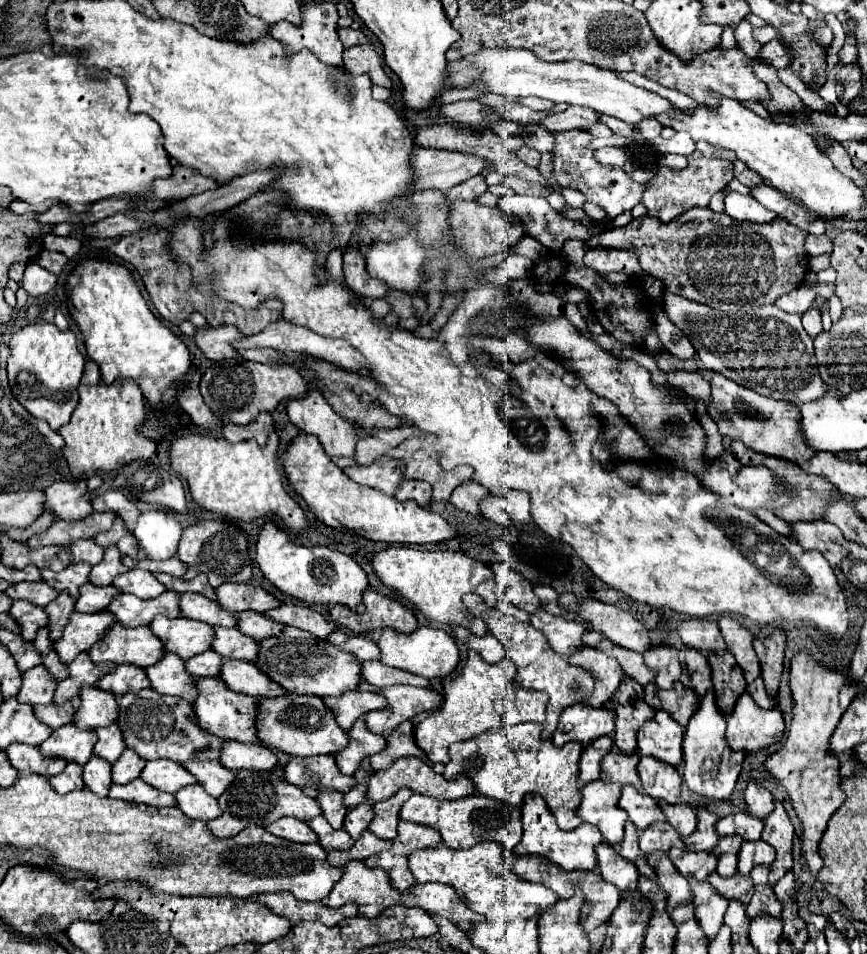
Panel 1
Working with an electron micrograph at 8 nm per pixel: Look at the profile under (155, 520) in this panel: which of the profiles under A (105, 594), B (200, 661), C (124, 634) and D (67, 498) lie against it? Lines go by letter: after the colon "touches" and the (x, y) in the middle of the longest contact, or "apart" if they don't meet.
A: apart
B: apart
C: apart
D: apart

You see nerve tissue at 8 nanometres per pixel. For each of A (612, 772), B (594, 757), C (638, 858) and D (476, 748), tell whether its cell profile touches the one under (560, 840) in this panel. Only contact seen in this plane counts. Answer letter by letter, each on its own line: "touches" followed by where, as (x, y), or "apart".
A: apart
B: apart
C: apart
D: touches (549, 810)

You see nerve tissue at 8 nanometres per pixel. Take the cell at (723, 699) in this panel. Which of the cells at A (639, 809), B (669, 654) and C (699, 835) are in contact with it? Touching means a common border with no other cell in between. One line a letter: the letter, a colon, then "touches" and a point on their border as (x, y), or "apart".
A: apart
B: apart
C: apart

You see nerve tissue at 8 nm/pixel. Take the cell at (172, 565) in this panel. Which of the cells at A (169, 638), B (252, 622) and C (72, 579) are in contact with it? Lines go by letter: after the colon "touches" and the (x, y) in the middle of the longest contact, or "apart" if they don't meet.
A: apart
B: apart
C: apart

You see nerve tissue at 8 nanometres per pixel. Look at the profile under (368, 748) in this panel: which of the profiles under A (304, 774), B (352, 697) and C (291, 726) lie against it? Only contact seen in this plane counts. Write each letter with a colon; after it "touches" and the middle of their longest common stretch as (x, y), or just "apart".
A: touches (339, 768)
B: touches (353, 723)
C: touches (344, 746)

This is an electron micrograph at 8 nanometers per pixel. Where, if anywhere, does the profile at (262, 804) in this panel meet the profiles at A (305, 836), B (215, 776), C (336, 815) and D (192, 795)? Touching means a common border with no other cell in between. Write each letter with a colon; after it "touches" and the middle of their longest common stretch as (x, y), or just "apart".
A: touches (287, 816)
B: touches (227, 786)
C: touches (318, 805)
D: touches (220, 811)

